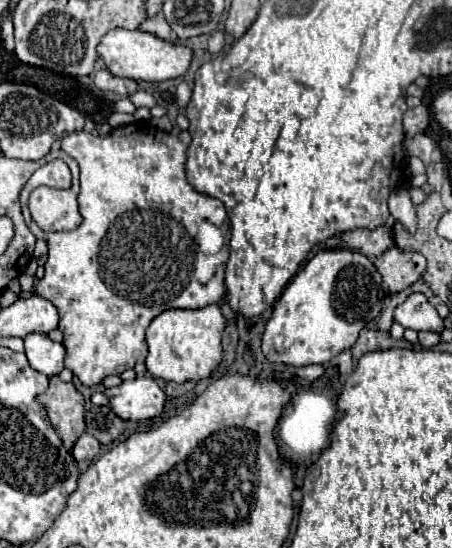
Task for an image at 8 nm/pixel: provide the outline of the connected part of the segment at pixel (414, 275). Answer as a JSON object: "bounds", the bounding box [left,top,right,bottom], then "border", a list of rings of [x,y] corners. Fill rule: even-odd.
{"bounds":[374,246,426,294],"border":[[[392,246],[382,256],[374,258],[374,266],[384,280],[384,292],[396,294],[420,280],[426,270],[426,258],[418,252],[402,252]]]}

